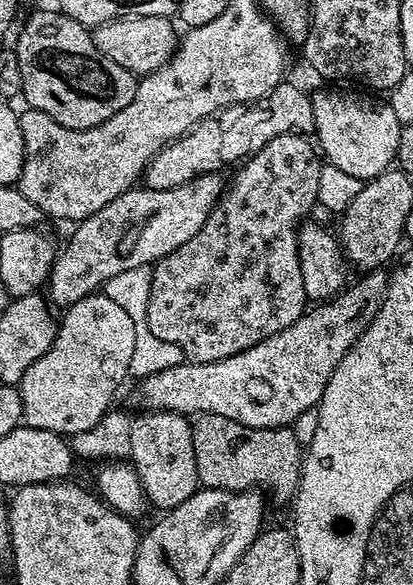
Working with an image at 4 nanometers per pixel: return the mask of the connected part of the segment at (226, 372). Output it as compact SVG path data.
M384 267L365 272L361 281L353 280L331 301L313 304L298 320L290 323L290 327L262 339L262 343L238 355L230 355L230 359L218 359L214 363L185 363L149 377L140 377L136 385L139 408L144 411L165 409L185 415L226 415L226 419L234 419L234 423L265 431L291 426L296 423L292 421L298 420L303 413L311 414L319 406L326 383L330 383L330 375L334 375L334 367L342 363L342 355L354 347L362 331L366 331L374 315L378 315L388 290L389 276L389 270Z

